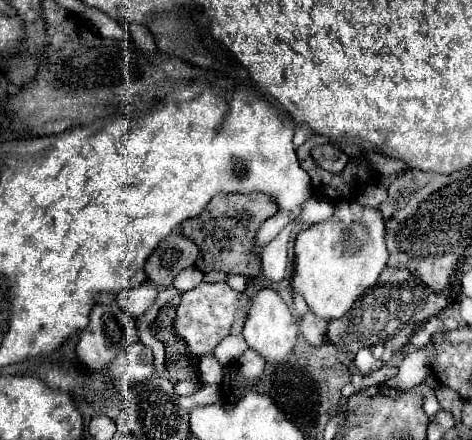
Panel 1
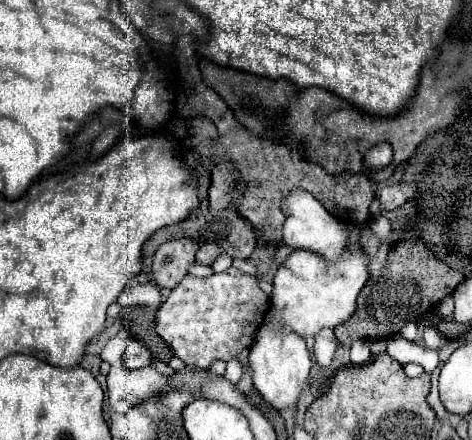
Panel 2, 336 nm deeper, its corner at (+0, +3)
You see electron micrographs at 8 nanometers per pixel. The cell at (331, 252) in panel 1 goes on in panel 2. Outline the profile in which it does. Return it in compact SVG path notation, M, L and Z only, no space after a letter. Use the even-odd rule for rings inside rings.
M347 227L349 243L347 251L337 261L327 263L321 255L315 255L313 251L295 249L289 259L277 269L273 279L273 299L271 305L277 311L273 319L299 333L305 335L317 335L323 327L337 327L343 321L347 321L355 311L355 301L359 291L363 289L365 281L369 279L369 259L367 253L359 247L359 227Z

